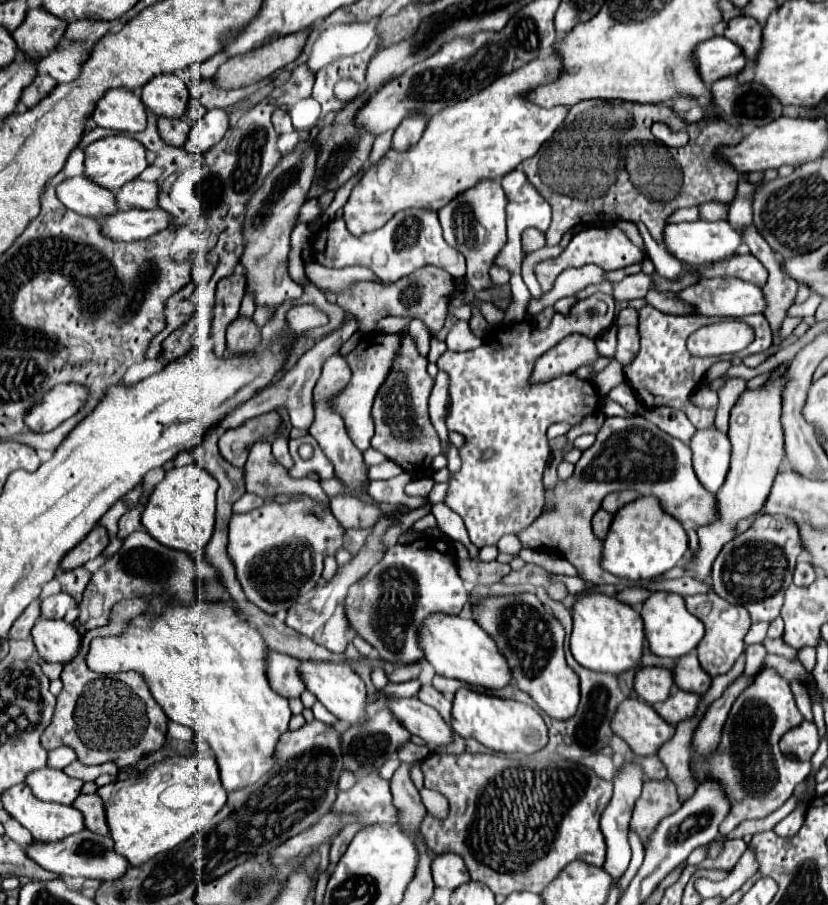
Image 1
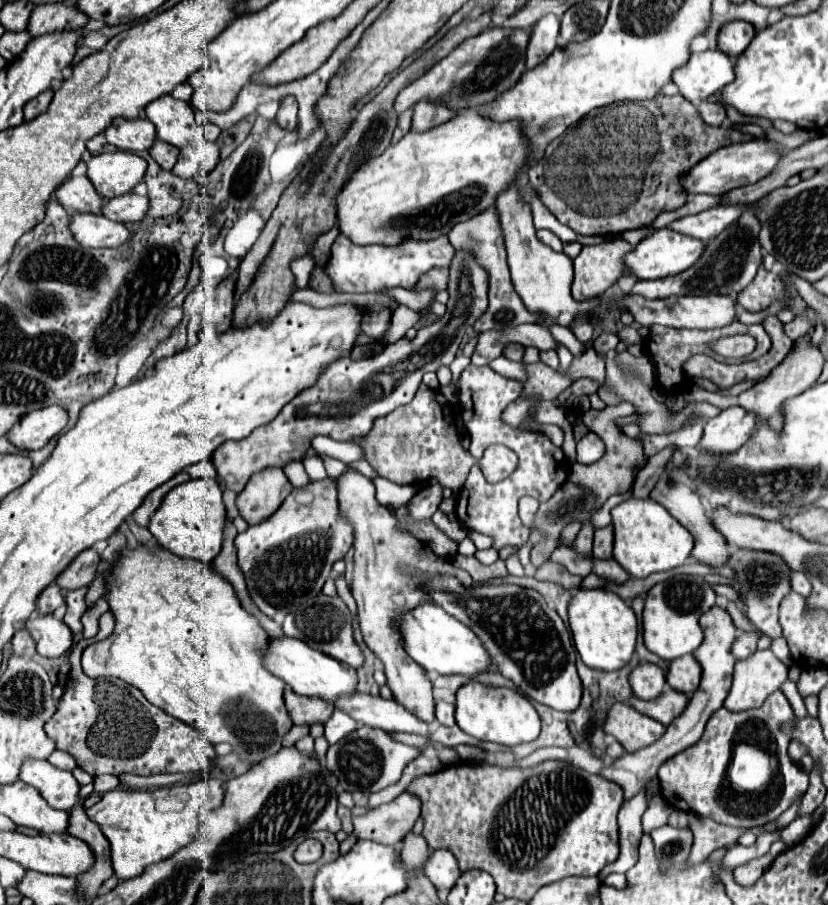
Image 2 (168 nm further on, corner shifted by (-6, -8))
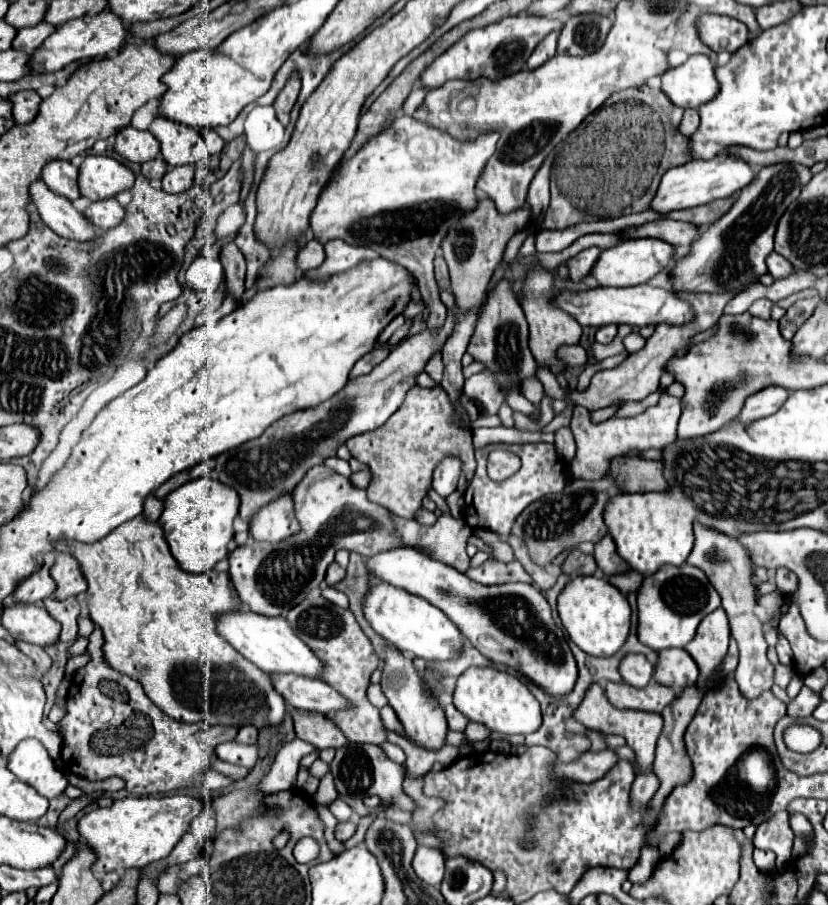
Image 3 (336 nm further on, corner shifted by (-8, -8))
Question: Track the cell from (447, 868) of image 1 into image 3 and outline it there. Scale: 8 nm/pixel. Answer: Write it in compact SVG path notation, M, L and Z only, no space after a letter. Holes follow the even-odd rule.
M418 846L416 854L414 854L414 860L412 860L412 866L416 870L416 874L430 886L438 888L442 884L442 876L444 876L444 870L446 870L446 864L444 864L444 854L436 848L428 848L428 846Z

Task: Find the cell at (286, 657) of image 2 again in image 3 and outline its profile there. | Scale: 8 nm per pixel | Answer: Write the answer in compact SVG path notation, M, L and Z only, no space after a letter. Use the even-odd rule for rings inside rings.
M248 610L230 612L218 618L218 632L250 662L254 662L260 670L268 674L298 674L304 678L320 680L326 664L314 656L314 652L292 632L288 622L282 616L270 618L262 614L254 614Z

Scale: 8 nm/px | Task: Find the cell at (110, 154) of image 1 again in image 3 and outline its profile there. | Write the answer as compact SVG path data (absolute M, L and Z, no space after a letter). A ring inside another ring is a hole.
M88 154L80 166L78 184L82 196L88 200L114 198L116 194L130 190L134 184L134 172L112 156Z

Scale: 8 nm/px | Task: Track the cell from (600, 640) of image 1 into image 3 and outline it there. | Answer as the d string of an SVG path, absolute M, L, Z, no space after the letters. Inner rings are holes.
M578 576L570 580L558 596L558 614L572 642L580 650L596 658L614 656L626 644L626 638L630 634L630 604L624 598L624 594L618 588L614 588L606 578Z

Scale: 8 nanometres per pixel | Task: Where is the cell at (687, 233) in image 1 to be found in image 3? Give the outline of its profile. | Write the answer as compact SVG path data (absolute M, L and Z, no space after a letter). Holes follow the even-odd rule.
M634 238L604 250L596 266L592 268L590 276L600 286L638 286L648 282L656 274L664 272L664 268L668 268L674 262L674 258L676 258L676 250L668 242L662 242L658 238Z

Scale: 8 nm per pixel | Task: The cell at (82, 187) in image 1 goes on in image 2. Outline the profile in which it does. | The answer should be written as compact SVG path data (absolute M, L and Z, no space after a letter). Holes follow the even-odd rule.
M70 176L66 178L56 190L54 190L58 202L68 212L90 212L100 214L102 198L96 194L96 190L90 186L90 180L86 176Z

